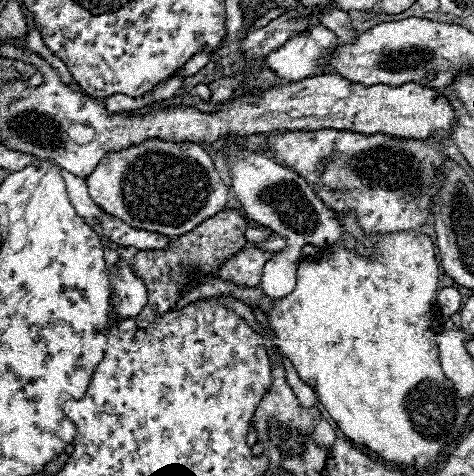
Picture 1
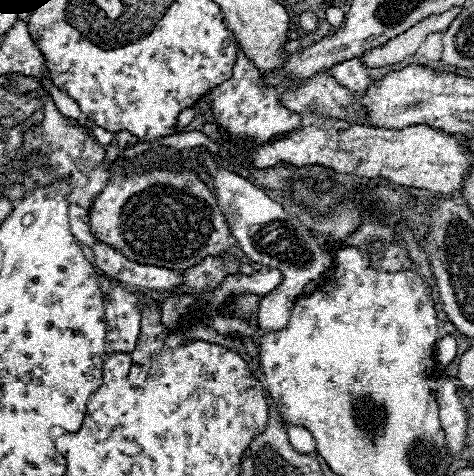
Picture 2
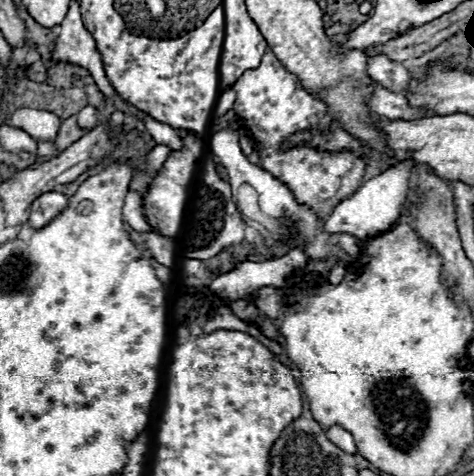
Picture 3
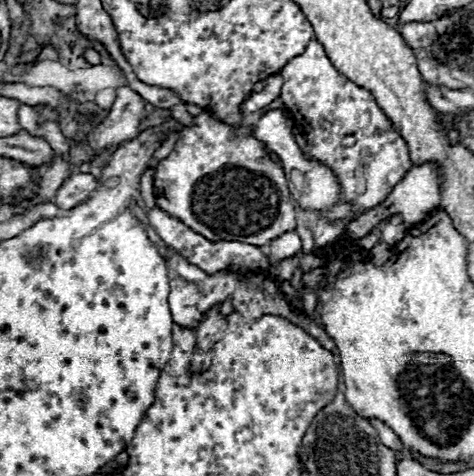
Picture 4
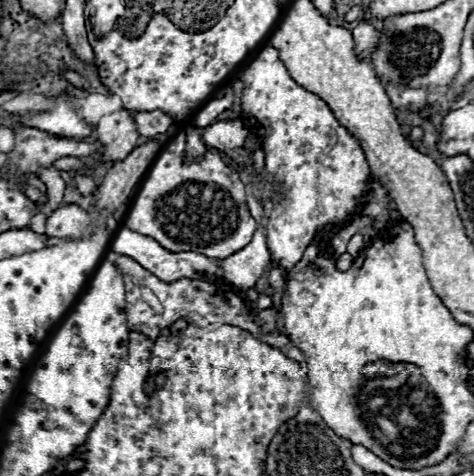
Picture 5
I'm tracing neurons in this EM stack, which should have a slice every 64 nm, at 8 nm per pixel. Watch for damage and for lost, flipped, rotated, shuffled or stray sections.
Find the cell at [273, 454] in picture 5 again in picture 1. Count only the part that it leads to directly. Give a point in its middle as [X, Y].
[284, 426]

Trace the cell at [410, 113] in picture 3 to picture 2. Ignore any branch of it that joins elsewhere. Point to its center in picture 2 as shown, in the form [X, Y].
[322, 95]

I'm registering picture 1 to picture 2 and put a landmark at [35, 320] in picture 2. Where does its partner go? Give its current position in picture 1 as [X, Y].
[38, 288]

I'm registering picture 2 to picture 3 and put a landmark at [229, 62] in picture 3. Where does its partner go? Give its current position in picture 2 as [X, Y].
[202, 72]

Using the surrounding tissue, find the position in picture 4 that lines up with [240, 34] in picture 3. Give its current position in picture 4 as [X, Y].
[282, 19]

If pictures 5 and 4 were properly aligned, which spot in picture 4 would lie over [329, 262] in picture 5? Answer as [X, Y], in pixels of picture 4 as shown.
[365, 250]

